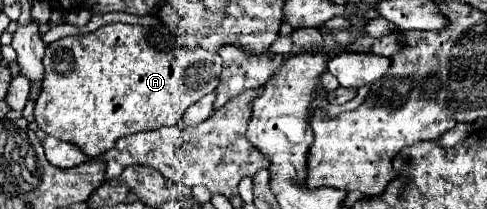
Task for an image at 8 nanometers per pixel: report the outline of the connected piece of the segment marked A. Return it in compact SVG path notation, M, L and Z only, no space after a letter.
M106 24L90 34L66 36L46 46L44 82L36 100L36 124L50 136L82 148L90 158L108 152L122 136L148 132L162 126L176 126L188 106L210 94L218 86L222 60L216 52L198 46L196 40L186 38L178 28L162 26L132 26Z

